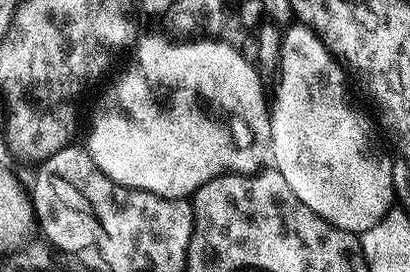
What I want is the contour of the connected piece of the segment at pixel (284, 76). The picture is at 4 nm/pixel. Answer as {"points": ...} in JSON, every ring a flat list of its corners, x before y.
{"points":[[304,22,282,31,277,101,272,101,270,111,271,164,283,174,287,186,295,190,295,198,299,198,303,206,311,206,315,214,343,230,360,234,375,226,394,207,393,161,382,141,373,137,368,118,349,101,345,80,347,84,345,69]]}

